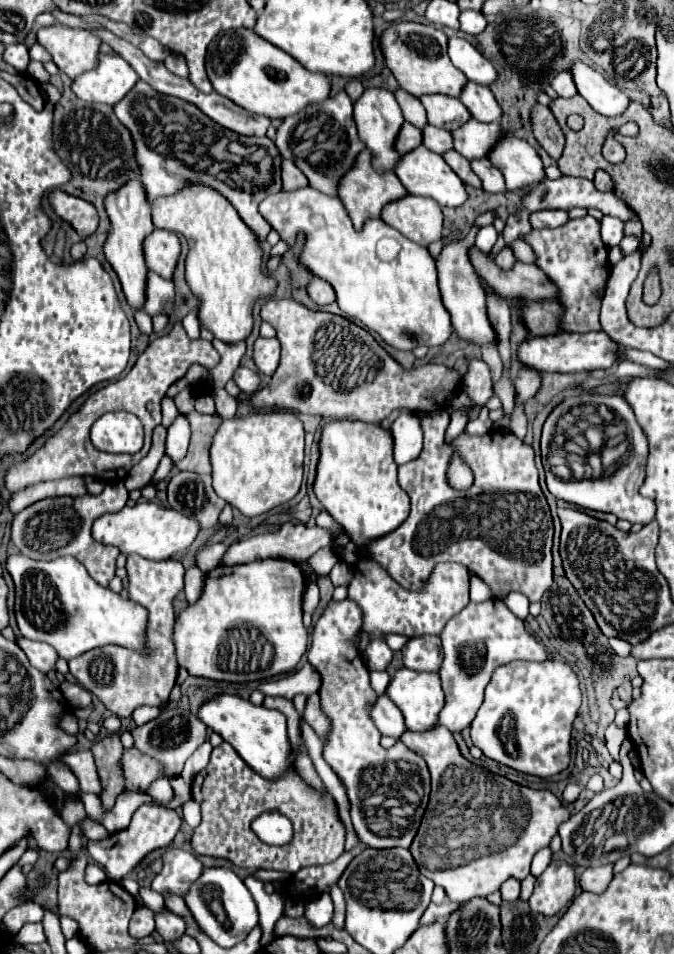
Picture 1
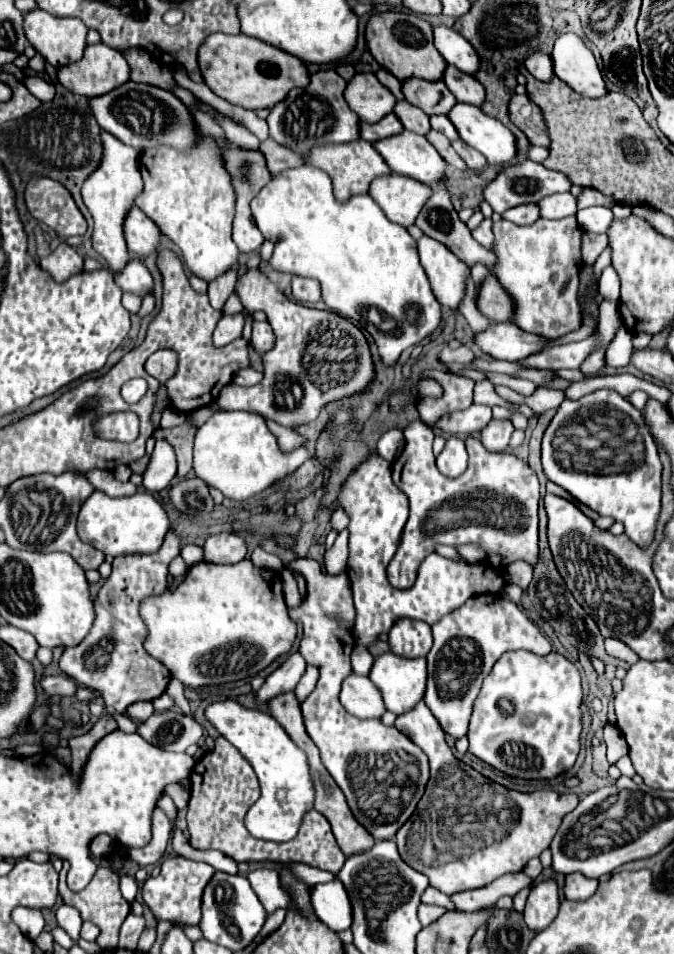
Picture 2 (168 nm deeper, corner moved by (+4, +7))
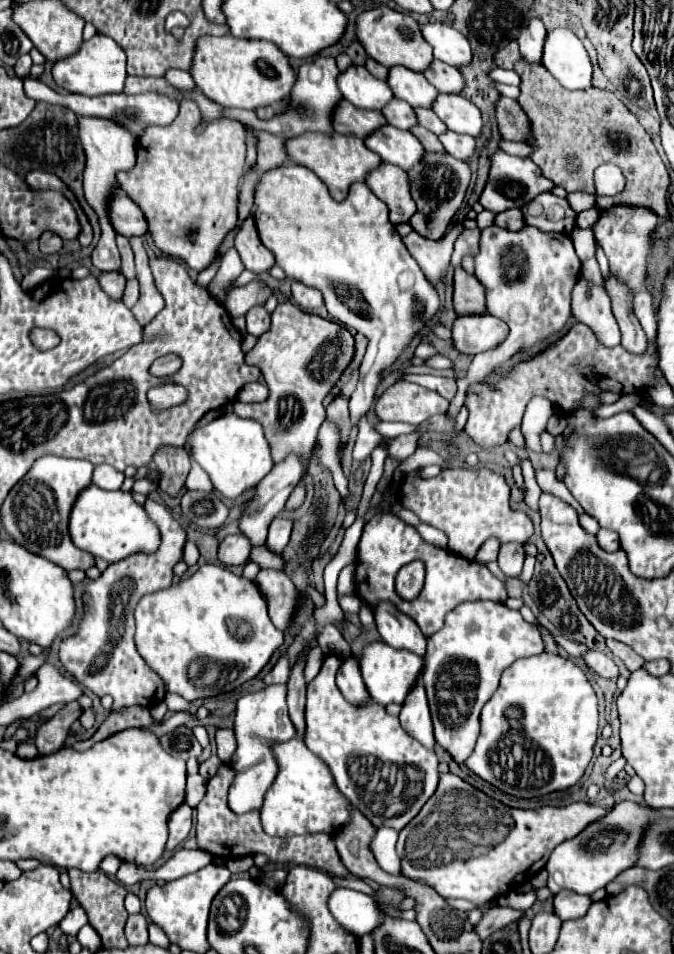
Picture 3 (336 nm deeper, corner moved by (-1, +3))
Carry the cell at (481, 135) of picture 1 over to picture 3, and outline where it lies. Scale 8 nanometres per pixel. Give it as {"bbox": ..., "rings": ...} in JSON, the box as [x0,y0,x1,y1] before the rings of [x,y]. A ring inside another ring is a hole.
{"bbox":[415,109,447,135],"rings":[[[415,109],[415,115],[417,115],[417,123],[423,125],[425,129],[433,131],[435,135],[447,131],[447,127],[445,127],[437,117],[435,117],[435,113],[433,113],[431,109]]]}

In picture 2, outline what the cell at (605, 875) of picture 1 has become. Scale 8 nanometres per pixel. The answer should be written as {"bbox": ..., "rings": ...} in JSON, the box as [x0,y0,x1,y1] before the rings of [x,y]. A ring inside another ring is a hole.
{"bbox":[564,873,598,899],"rings":[[[570,873],[566,877],[566,885],[564,885],[564,895],[566,899],[586,899],[592,893],[596,893],[598,889],[598,879],[590,879],[590,877],[582,877],[582,873]]]}

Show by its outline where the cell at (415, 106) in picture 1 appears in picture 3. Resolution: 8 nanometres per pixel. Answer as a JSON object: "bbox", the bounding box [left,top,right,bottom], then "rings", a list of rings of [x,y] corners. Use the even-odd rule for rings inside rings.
{"bbox":[365,57,389,79],"rings":[[[367,57],[365,59],[365,67],[367,67],[367,71],[373,75],[373,77],[379,77],[379,79],[387,79],[387,73],[389,73],[389,69],[387,67],[383,67],[383,65],[379,65],[377,61],[373,61],[371,57]]]}

